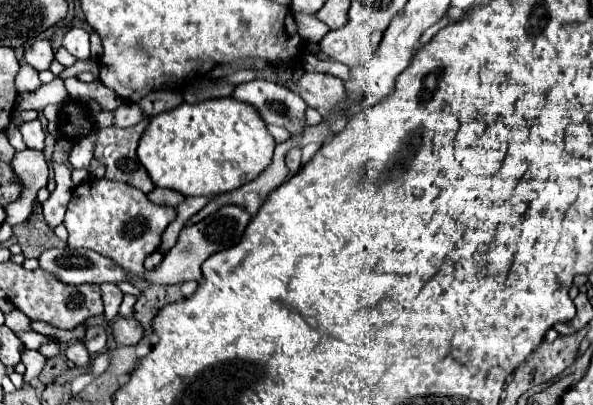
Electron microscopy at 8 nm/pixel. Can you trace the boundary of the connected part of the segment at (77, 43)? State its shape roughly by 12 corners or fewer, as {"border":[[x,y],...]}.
{"border":[[72,27],[62,45],[76,57],[90,57],[90,35]]}

